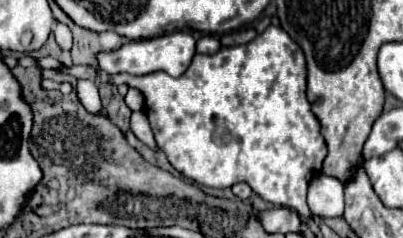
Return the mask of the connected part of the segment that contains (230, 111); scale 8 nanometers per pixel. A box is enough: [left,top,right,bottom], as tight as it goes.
[107,26,327,216]

